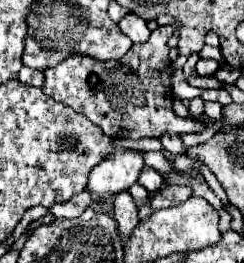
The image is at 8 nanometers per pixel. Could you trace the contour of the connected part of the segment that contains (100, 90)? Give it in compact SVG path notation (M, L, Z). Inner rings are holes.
M171 25L157 27L147 43L135 45L135 53L131 55L131 63L135 63L135 69L131 65L123 65L121 61L97 61L89 55L71 55L59 65L45 69L43 91L55 101L61 101L73 111L85 115L89 121L99 125L109 137L143 139L159 137L163 133L199 133L203 129L201 123L183 119L173 111L175 95L171 87L171 77L175 69L169 59L167 45L173 31L175 29ZM89 73L97 75L99 79L93 89L89 89Z

